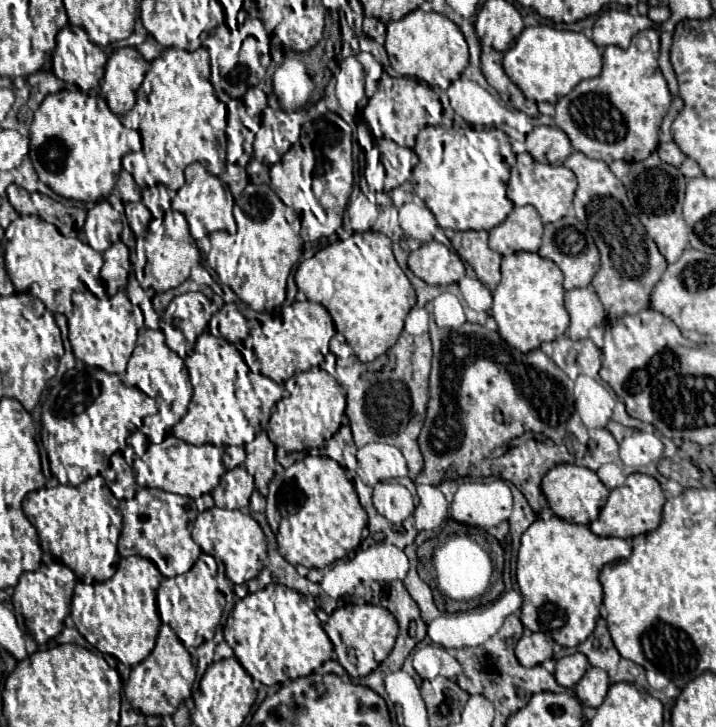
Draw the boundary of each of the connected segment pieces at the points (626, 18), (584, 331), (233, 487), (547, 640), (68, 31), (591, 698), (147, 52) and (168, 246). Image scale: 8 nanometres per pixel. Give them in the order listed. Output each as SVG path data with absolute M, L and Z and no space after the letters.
M608 10L596 20L592 40L600 48L610 46L610 44L628 48L632 36L647 28L655 28L660 31L661 24L654 23L648 16L640 16L640 14L632 16L622 10Z
M592 286L568 290L566 296L564 296L564 304L566 304L566 310L570 314L568 336L572 340L588 338L590 328L600 326L606 320L602 302L598 300L598 296L596 296Z
M236 466L222 476L220 484L212 492L212 498L218 508L244 508L248 506L252 490L254 478L246 472L244 466Z
M526 632L518 640L514 654L518 656L518 662L522 666L532 668L532 666L538 666L544 660L552 658L552 644L554 644L552 638L542 632Z
M66 26L56 36L56 54L62 58L66 80L88 92L96 88L104 76L106 54L88 40L88 34L78 26Z
M588 668L586 674L580 678L580 682L576 684L574 692L584 706L598 708L606 696L608 688L610 688L610 680L608 680L606 672L600 668Z
M148 36L148 38L146 38L146 42L144 42L142 46L138 46L138 52L142 52L142 56L150 62L150 60L154 60L154 58L158 58L158 56L160 56L162 46L160 46L152 36Z
M171 207L165 212L163 218L152 218L147 228L166 228L160 246L146 246L146 258L152 268L154 280L158 284L154 288L156 288L156 292L166 292L166 290L182 284L186 278L190 278L190 270L192 270L192 266L196 266L200 262L201 252L196 246L196 240L188 232L186 218L180 212L172 211Z

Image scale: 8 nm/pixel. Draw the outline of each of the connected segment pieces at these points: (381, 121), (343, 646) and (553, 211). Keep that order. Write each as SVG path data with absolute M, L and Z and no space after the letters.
M384 72L375 94L369 99L362 114L375 139L386 138L394 140L398 146L414 148L416 134L424 126L439 125L443 116L442 111L438 95L428 84L411 77L394 78Z
M348 604L348 606L336 608L332 612L330 620L324 624L324 630L334 644L334 652L338 662L354 678L366 676L372 670L376 670L380 666L380 662L394 648L394 640L398 636L396 618L386 608L374 606L374 604L362 604L362 606Z
M517 154L518 164L510 172L510 180L506 184L506 194L514 202L514 206L534 206L542 216L544 224L556 222L572 210L572 198L576 190L576 176L566 166L540 164L530 154Z

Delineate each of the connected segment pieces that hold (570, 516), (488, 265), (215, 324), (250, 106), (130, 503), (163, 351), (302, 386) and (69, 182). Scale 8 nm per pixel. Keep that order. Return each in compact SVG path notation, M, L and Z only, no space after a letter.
M576 464L554 466L542 478L542 492L546 496L546 502L548 502L550 510L558 518L562 518L566 522L574 522L574 524L590 524L592 520L596 520L600 508L606 504L606 498L610 494L610 490L598 480L596 472L592 472L584 466L576 466Z
M468 230L468 232L456 232L456 236L450 240L454 250L462 260L466 260L478 280L494 290L500 282L500 260L502 256L488 248L488 232L486 230Z
M225 304L218 310L209 322L208 330L213 336L224 336L232 344L243 341L250 332L248 321L235 304Z
M250 88L246 94L244 94L244 104L246 104L246 110L248 114L260 114L264 108L266 108L266 94L260 90L260 88Z
M140 488L136 496L129 500L121 500L119 509L123 517L122 532L118 540L120 557L132 555L152 560L162 576L180 576L188 572L198 556L202 554L200 546L190 536L190 512L194 500L180 494L170 494L158 488Z
M142 328L138 332L138 344L136 344L130 362L127 364L124 384L140 388L144 394L148 394L156 400L158 413L147 416L143 420L140 431L147 436L151 443L162 443L171 434L171 430L180 420L180 416L186 414L190 398L192 398L192 384L190 384L184 360L166 346L162 330Z
M322 368L296 372L284 382L286 396L278 402L267 425L269 439L276 447L288 452L300 452L308 448L320 448L330 440L341 427L346 394L342 386Z
M60 90L48 94L34 112L30 128L30 160L40 180L58 196L80 202L108 198L122 170L120 158L126 152L141 149L139 132L122 126L120 118L110 112L98 92L90 96L80 90Z

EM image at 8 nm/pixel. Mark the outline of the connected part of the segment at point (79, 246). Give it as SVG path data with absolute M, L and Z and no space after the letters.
M19 213L18 218L5 230L5 238L7 239L4 246L5 266L12 284L16 286L18 292L26 292L26 294L40 298L44 302L46 310L68 316L72 312L70 296L72 296L72 292L82 290L82 286L86 286L98 298L106 298L106 288L104 288L104 282L100 280L102 254L94 252L86 242L82 242L78 238L62 236L54 224L44 222L40 216L24 216Z

